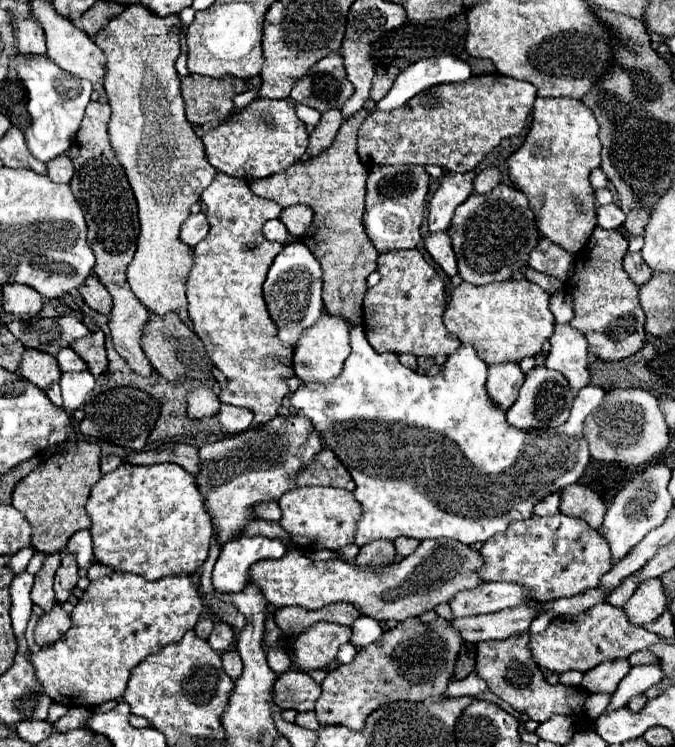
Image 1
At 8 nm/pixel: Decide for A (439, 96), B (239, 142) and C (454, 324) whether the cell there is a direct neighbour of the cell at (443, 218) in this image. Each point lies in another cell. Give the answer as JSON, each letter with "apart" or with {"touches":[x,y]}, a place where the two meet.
{"A":{"touches":[459,172]},"B":"apart","C":"apart"}

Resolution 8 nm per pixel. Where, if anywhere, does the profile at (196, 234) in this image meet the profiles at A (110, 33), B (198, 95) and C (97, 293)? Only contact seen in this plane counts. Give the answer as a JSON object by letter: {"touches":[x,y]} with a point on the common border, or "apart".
{"A":{"touches":[179,236]},"B":"apart","C":"apart"}

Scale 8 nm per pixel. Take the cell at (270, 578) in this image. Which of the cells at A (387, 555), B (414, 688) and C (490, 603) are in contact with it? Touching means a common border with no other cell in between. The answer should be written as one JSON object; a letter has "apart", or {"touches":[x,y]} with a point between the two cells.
{"A":{"touches":[364,564]},"B":{"touches":[407,618]},"C":{"touches":[464,589]}}

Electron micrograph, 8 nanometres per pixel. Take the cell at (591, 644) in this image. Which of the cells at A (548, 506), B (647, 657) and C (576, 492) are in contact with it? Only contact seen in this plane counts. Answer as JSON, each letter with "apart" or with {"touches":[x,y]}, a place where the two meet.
{"A":"apart","B":{"touches":[637,651]},"C":"apart"}

